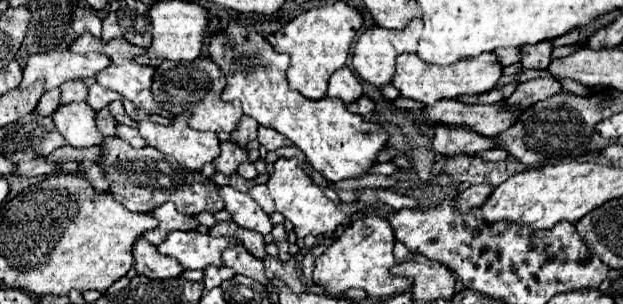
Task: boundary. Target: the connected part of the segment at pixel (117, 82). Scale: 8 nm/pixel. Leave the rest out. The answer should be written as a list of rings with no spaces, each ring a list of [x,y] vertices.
[[[85,30],[81,36],[77,36],[77,38],[69,44],[69,50],[71,50],[71,52],[81,52],[81,54],[83,54],[83,52],[99,52],[99,54],[109,56],[111,64],[109,64],[105,70],[101,70],[101,72],[95,76],[95,80],[97,80],[103,88],[109,88],[109,90],[119,92],[121,96],[125,96],[127,100],[131,100],[131,102],[133,102],[139,110],[143,110],[143,112],[147,112],[147,114],[163,114],[161,106],[153,100],[153,94],[151,94],[153,68],[151,68],[151,66],[141,66],[141,64],[137,64],[137,62],[133,60],[137,54],[143,52],[143,48],[133,48],[127,40],[121,40],[121,38],[115,38],[115,40],[109,40],[109,42],[101,42],[101,38],[95,38],[95,36],[91,36],[91,34]]]

